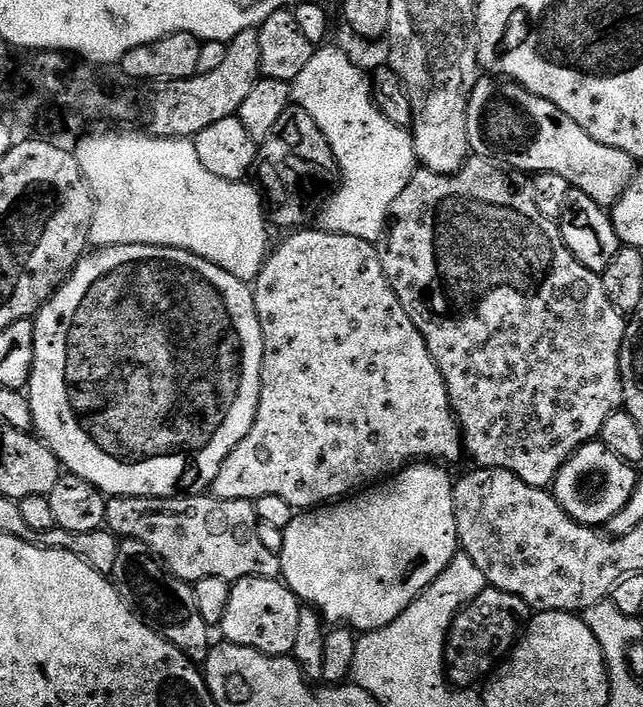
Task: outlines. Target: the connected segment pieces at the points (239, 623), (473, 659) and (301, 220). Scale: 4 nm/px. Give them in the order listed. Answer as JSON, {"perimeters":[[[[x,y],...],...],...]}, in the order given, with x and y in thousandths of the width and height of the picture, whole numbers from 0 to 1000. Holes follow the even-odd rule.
{"perimeters":[[[[376,818],[361,826],[351,868],[339,885],[347,904],[370,915],[392,917],[414,928],[453,928],[463,897],[463,874],[470,850],[448,833],[435,818]]],[[[764,829],[754,832],[737,851],[711,868],[697,894],[697,909],[691,918],[697,966],[715,976],[740,970],[734,967],[743,966],[753,955],[757,958],[801,917],[823,876],[824,861],[812,846],[799,846],[799,840],[787,840]]],[[[449,150],[432,167],[426,184],[403,205],[395,233],[397,259],[414,289],[414,306],[425,318],[467,325],[487,315],[512,270],[509,255],[524,242],[523,225],[507,195],[470,154]],[[505,270],[505,272],[504,272]],[[499,281],[499,283],[498,283]],[[429,315],[429,317],[428,317]]]]}

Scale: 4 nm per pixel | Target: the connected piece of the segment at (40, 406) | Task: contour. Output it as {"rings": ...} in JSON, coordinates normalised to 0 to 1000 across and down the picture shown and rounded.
{"rings":[[[176,345],[173,351],[138,355],[131,366],[118,372],[118,380],[100,397],[100,403],[56,443],[53,457],[53,512],[40,559],[50,581],[54,615],[75,629],[101,669],[132,679],[163,703],[266,707],[277,702],[322,697],[345,653],[351,653],[370,625],[389,614],[389,603],[395,603],[404,562],[411,485],[392,407],[325,368],[316,368],[289,354],[247,351],[238,345]]]}

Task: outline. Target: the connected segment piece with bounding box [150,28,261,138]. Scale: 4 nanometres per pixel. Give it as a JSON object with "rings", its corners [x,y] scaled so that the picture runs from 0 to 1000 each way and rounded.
{"rings":[[[397,40],[383,42],[370,48],[370,54],[353,58],[353,64],[351,82],[345,82],[345,89],[334,99],[288,113],[264,113],[250,123],[255,126],[244,133],[236,147],[235,191],[250,195],[303,195],[314,184],[320,184],[320,178],[333,178],[333,173],[345,173],[345,167],[358,167],[372,160],[376,144],[383,144],[389,127],[395,127],[400,113],[406,112],[401,44]]]}

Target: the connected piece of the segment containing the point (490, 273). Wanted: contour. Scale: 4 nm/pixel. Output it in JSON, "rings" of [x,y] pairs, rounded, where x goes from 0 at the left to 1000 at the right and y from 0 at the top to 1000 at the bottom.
{"rings":[[[736,219],[706,246],[689,249],[653,238],[638,252],[631,269],[613,280],[613,291],[603,298],[603,321],[589,352],[594,382],[638,455],[656,472],[667,501],[675,506],[691,536],[703,583],[715,603],[719,634],[734,644],[734,656],[750,662],[779,662],[799,670],[832,690],[851,692],[885,648],[907,628],[919,628],[942,603],[949,586],[966,581],[970,559],[964,533],[964,496],[970,477],[972,448],[942,421],[939,406],[928,386],[911,382],[886,359],[874,342],[869,327],[854,320],[834,296],[834,287],[820,270],[796,262],[798,250],[779,233]]]}

